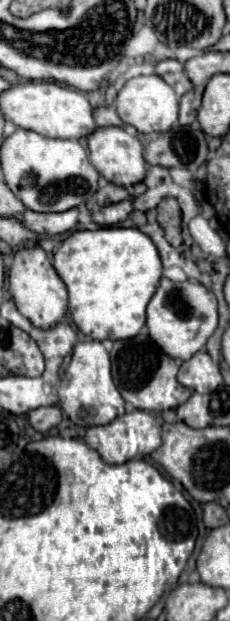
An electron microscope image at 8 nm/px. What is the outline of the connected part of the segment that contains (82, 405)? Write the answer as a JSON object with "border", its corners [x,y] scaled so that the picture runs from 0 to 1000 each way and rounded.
{"border":[[[339,551],[313,567],[304,589],[287,593],[278,609],[252,622],[261,647],[252,654],[278,660],[278,667],[357,689],[391,686],[452,686],[478,683],[504,670],[539,667],[539,641],[504,628],[478,602],[478,573],[443,551]]]}

